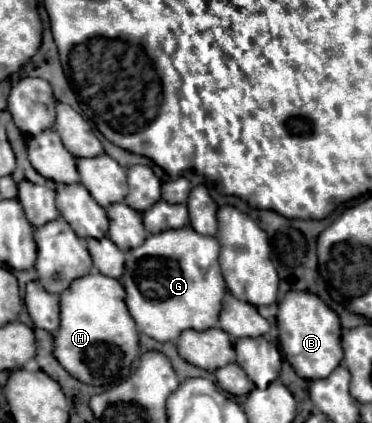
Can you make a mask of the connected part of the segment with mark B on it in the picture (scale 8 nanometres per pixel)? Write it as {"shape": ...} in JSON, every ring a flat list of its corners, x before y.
{"shape":[[295,290,287,292,283,302,279,304,277,328,279,328,279,342,285,360,305,380,327,378,327,374,331,374,331,370,335,370,343,360,343,348,339,346,339,338,341,338,339,318,315,294,295,292]]}

